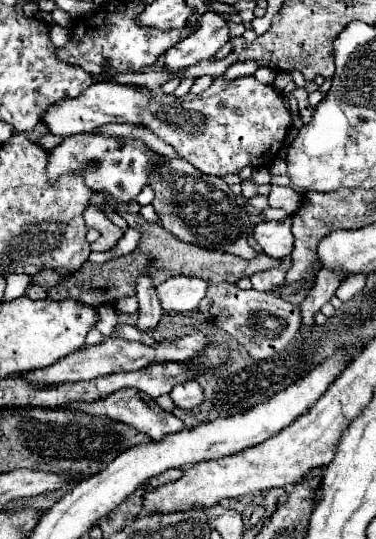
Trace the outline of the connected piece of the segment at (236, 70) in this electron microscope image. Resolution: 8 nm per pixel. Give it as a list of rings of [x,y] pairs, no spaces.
[[[234,63],[234,65],[224,73],[224,79],[226,79],[226,81],[236,81],[236,79],[240,79],[240,77],[252,75],[256,69],[258,69],[258,65],[254,65],[254,63]]]

